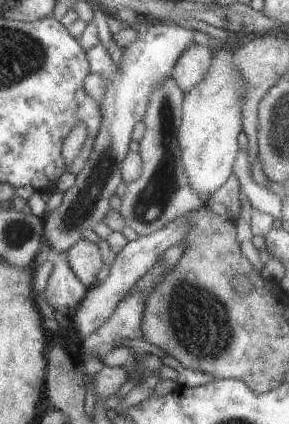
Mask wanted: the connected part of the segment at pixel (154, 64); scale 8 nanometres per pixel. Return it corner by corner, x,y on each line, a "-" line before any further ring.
158,21
151,27
142,29
138,37
122,48
122,55
117,63
112,61
102,43
84,51
88,63
88,73
98,75
106,81
104,92
97,97
102,121
96,137
92,139
92,149
76,175
74,185
62,195
60,205
44,216
44,241
50,245
51,254
66,252
76,241
82,238
82,233
101,223
102,217
111,209
108,205
114,189
121,181
120,167
126,156
128,144
131,141
131,131
136,123
142,121
148,103
148,95
152,89
171,75
176,59
184,53
186,47
192,47
198,40
205,42
206,36
196,32
186,24

